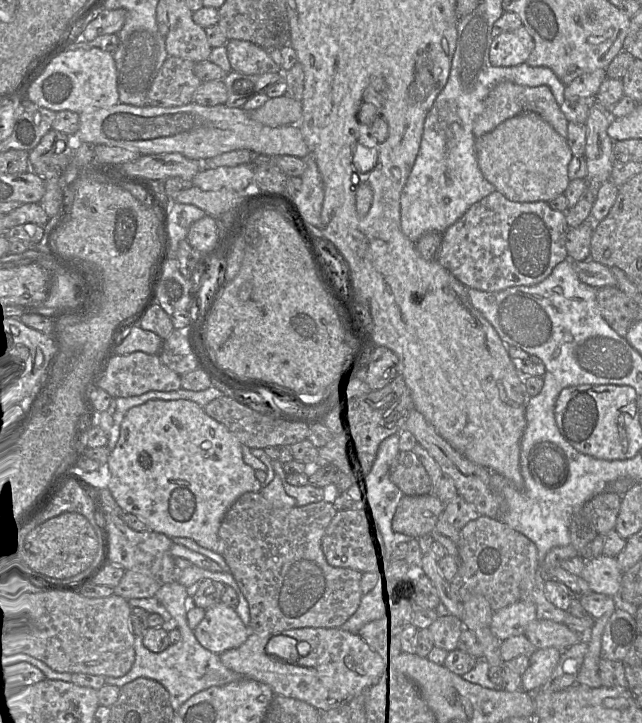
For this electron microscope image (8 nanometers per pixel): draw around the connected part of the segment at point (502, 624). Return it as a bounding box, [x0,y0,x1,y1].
[491,601,537,641]

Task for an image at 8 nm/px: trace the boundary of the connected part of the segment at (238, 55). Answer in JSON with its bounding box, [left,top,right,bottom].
[226,40,281,75]

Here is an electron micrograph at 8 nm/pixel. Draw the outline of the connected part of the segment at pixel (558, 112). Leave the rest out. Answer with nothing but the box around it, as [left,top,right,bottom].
[473,81,568,138]

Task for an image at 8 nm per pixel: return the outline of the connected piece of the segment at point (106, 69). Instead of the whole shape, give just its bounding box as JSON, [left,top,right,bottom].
[27,48,119,113]

